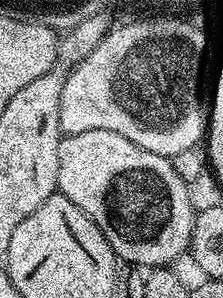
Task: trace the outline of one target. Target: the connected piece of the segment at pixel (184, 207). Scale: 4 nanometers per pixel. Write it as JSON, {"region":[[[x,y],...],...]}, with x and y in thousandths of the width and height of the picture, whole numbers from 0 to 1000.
{"region":[[[404,433],[386,446],[332,446],[327,453],[287,453],[269,470],[269,497],[260,497],[260,601],[265,651],[287,654],[314,674],[332,674],[332,688],[350,688],[350,701],[368,701],[386,715],[386,728],[404,728],[404,742],[422,742],[422,755],[439,755],[439,768],[457,768],[457,782],[475,795],[475,809],[493,809],[502,846],[520,852],[525,872],[574,879],[574,889],[605,889],[628,903],[677,899],[749,899],[771,889],[807,852],[848,839],[861,812],[861,772],[870,768],[870,691],[861,695],[861,668],[843,658],[852,641],[848,617],[816,607],[816,594],[798,594],[798,581],[780,581],[780,554],[767,530],[749,520],[713,520],[709,513],[673,513],[655,500],[637,500],[619,487],[601,487],[601,473],[565,473],[565,460],[547,460],[529,446],[493,446],[493,433]]]}

